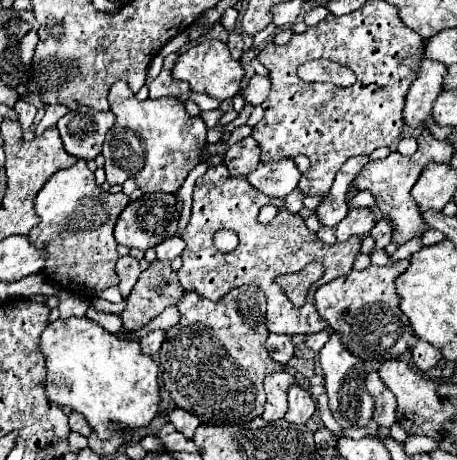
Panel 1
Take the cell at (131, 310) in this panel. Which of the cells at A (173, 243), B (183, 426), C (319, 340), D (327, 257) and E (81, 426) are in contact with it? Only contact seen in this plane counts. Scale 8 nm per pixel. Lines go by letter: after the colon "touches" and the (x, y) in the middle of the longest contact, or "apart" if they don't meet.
A: touches (163, 259)
B: apart
C: apart
D: touches (179, 282)
E: apart

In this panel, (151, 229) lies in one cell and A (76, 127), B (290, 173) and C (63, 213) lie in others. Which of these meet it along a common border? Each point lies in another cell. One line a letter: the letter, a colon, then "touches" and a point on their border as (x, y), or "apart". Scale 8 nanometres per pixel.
A: apart
B: apart
C: touches (116, 221)

